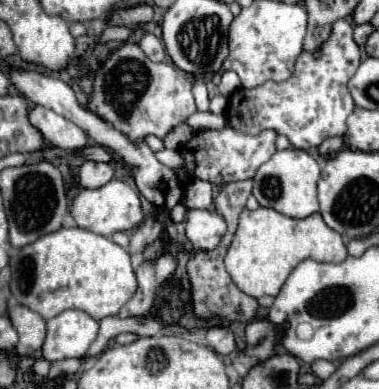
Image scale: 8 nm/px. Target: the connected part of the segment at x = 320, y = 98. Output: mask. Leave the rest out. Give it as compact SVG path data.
M339 19L333 23L333 31L329 37L329 43L321 47L321 57L315 59L313 53L303 51L295 61L295 71L287 81L267 81L263 85L257 85L255 89L239 89L229 97L229 109L227 109L227 125L239 131L245 131L249 135L257 135L263 129L273 129L281 135L285 135L295 149L315 149L319 147L327 137L345 135L345 119L353 113L355 103L351 99L351 93L347 89L347 81L355 75L359 67L359 47L353 43L353 27Z

